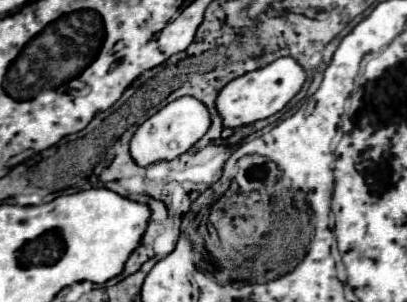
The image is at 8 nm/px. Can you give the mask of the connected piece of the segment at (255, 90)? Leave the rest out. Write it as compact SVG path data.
M279 57L277 61L273 61L261 69L249 71L245 75L233 79L231 83L227 83L217 97L217 109L223 117L225 127L249 125L249 123L267 119L271 115L275 115L277 111L281 111L299 93L303 83L305 83L305 71L299 65L299 61L293 57Z

